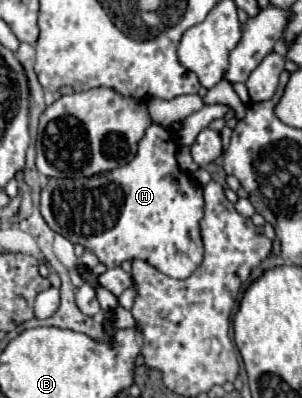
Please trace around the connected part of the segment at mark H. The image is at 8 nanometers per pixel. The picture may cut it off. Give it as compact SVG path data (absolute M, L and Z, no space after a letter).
M151 123L145 131L145 137L139 141L137 155L131 163L95 177L85 177L85 187L77 187L73 179L51 177L47 187L41 191L41 215L55 233L93 251L105 267L117 267L123 261L141 259L169 277L185 279L203 261L203 243L199 235L199 221L203 217L203 191L201 185L193 185L191 177L177 167L175 153L177 143L171 131Z

